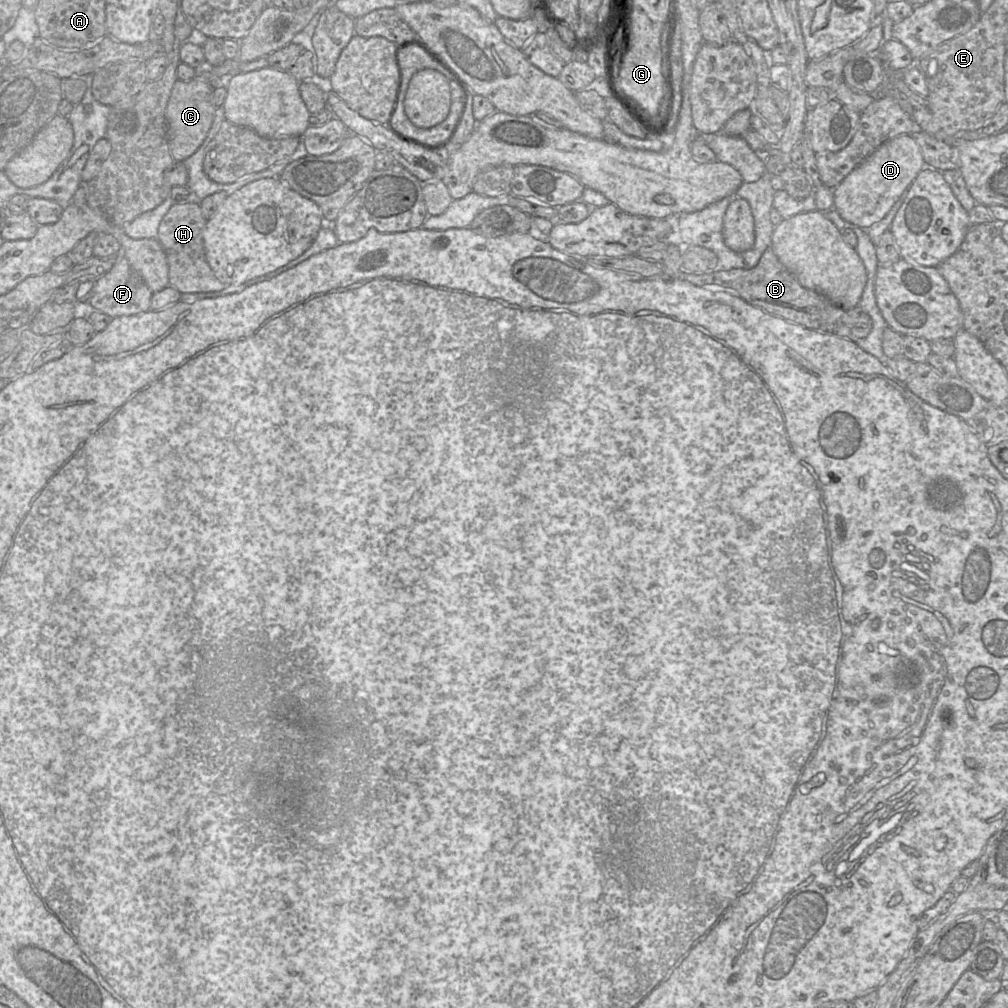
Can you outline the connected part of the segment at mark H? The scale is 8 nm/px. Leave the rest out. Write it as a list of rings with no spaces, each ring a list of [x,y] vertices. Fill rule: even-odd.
[[[191,198],[188,202],[175,203],[163,217],[158,229],[158,241],[168,262],[169,286],[181,294],[220,291],[226,287],[216,278],[206,260],[204,229],[207,220],[203,217],[200,201]]]

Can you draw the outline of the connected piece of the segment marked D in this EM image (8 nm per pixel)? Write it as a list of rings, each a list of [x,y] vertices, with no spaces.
[[[902,134],[884,142],[833,190],[834,209],[845,221],[860,228],[870,227],[887,215],[922,171],[924,162],[922,151],[912,135]]]

